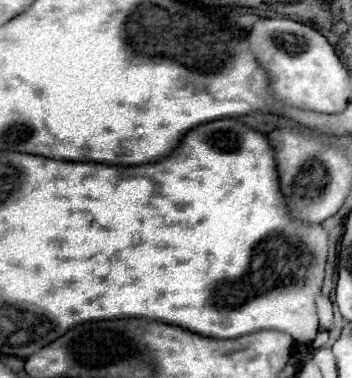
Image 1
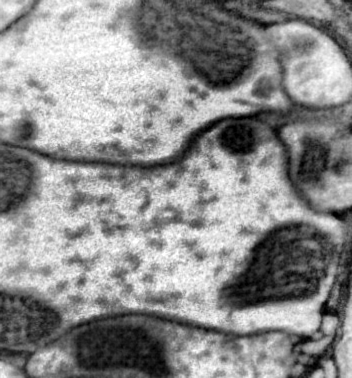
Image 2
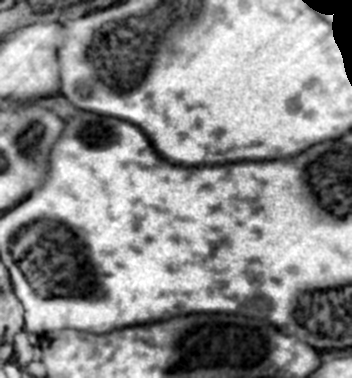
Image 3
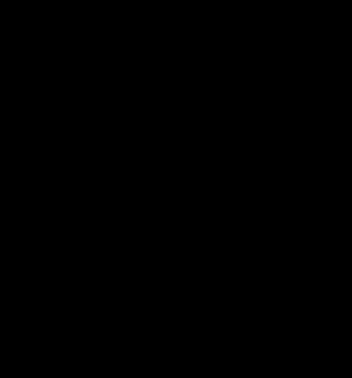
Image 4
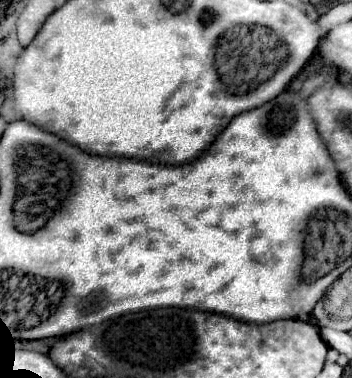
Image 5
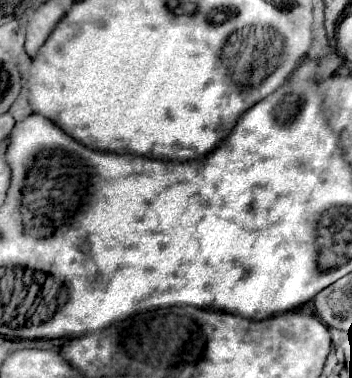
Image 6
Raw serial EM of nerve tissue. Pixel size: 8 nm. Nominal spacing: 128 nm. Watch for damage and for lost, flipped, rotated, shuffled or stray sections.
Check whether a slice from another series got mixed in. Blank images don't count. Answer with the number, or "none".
none

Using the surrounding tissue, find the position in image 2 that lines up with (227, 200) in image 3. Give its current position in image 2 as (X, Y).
(124, 200)

